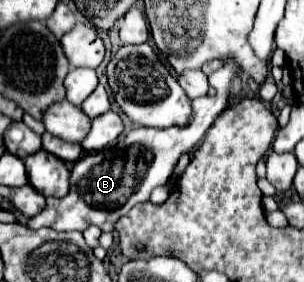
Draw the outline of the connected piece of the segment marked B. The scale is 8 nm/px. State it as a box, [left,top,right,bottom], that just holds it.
[28,58,242,232]

